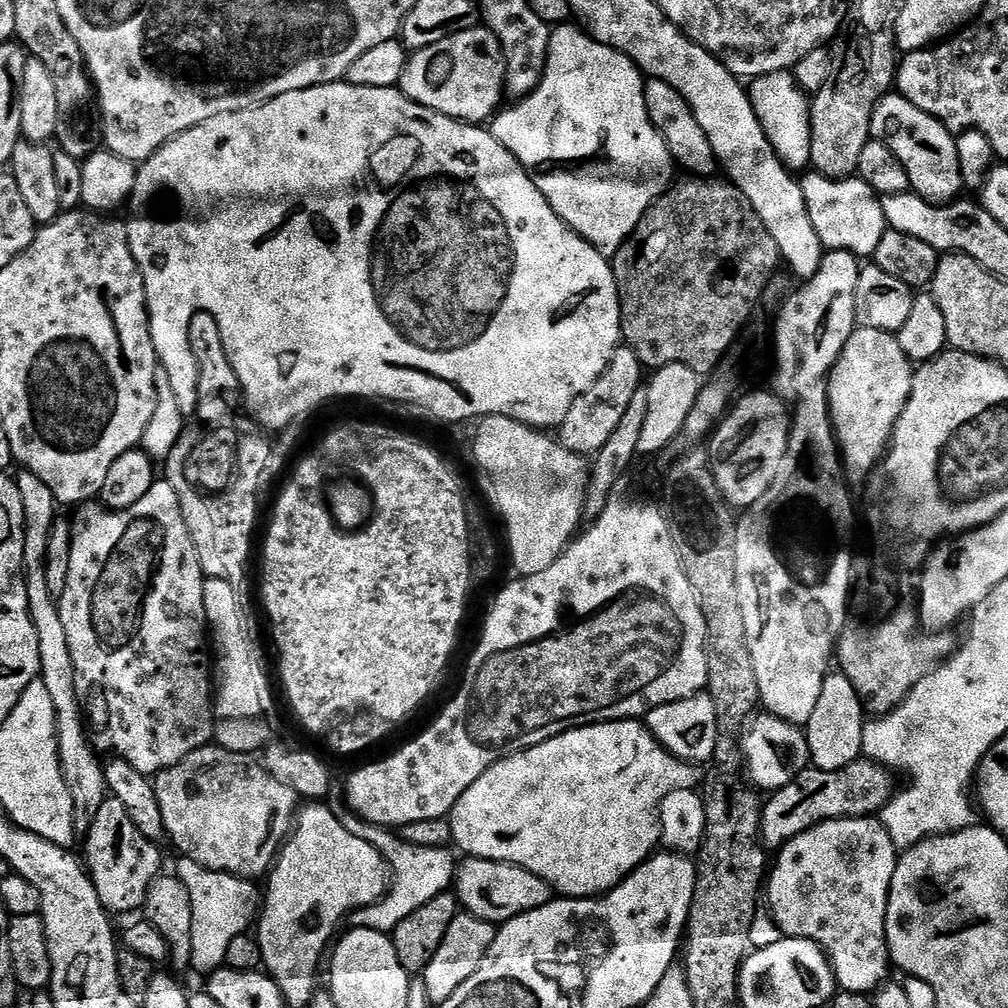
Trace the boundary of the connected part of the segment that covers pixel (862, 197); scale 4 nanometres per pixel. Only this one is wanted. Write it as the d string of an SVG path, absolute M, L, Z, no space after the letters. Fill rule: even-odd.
M808 170L803 173L800 185L810 222L814 222L814 230L818 230L818 238L825 249L854 253L858 258L875 255L882 234L887 232L888 227L883 201L868 183L859 176L831 180L820 172Z

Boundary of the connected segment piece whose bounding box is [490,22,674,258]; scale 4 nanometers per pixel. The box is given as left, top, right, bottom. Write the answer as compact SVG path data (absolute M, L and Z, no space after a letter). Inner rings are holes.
M572 22L558 24L552 28L548 61L538 86L530 95L519 97L513 108L497 111L490 121L494 139L514 154L554 214L609 258L628 241L648 207L674 180L672 151L652 124L643 87L637 84L636 88L636 79L641 76L639 66L629 56L598 42L583 27Z

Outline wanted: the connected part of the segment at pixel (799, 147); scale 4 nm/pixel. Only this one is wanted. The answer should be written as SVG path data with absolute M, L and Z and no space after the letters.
M791 71L775 72L755 77L750 84L752 105L762 122L770 146L778 154L780 161L789 170L804 170L812 163L810 158L810 96L800 88Z

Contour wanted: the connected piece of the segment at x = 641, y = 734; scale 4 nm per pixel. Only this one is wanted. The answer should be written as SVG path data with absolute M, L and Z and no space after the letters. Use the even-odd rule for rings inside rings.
M639 719L634 720L608 720L604 724L588 724L585 728L572 728L569 732L558 734L546 742L542 742L533 748L527 748L525 752L515 752L504 760L499 760L458 802L453 806L450 813L452 820L452 836L456 839L455 847L461 848L468 856L477 856L487 860L498 862L510 862L530 870L530 874L538 874L551 886L553 893L564 898L595 898L605 895L611 888L618 886L629 876L639 864L644 863L649 856L653 855L661 847L660 843L660 804L670 794L679 788L696 788L697 765L688 763L672 756L657 742L654 734L648 729L647 723Z

